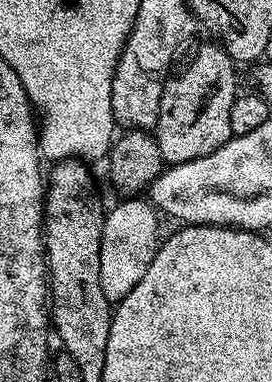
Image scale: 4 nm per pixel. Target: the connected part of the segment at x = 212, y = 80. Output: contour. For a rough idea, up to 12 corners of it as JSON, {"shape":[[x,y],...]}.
{"shape":[[200,47],[166,79],[152,131],[163,163],[232,136],[239,67]]}

